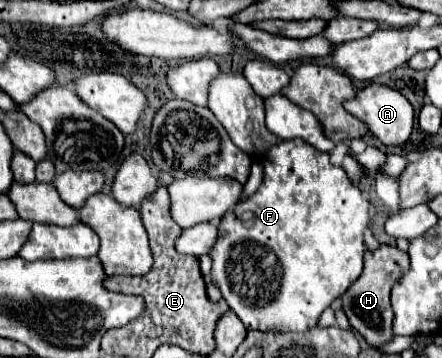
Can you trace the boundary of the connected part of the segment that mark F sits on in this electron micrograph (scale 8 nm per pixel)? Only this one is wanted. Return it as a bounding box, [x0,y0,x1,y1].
[205,138,369,332]

